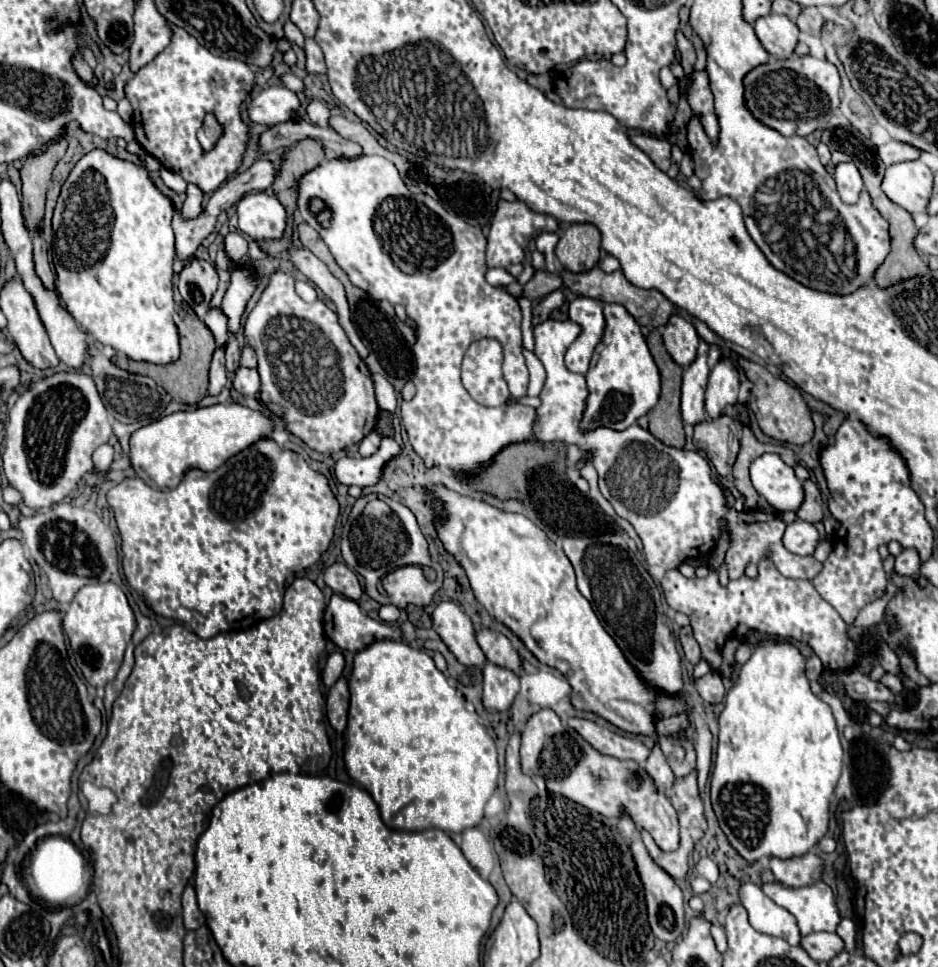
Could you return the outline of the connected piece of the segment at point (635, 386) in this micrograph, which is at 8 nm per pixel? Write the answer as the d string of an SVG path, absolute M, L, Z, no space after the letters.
M605 304L603 314L607 326L585 374L589 398L581 424L583 430L597 426L609 426L615 430L629 428L639 416L647 414L657 404L661 392L659 370L635 318L621 304Z

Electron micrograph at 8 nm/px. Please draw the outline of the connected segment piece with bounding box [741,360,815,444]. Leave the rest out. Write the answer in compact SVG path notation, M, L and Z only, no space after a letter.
M741 360L741 366L747 374L747 378L755 384L749 396L749 408L755 412L759 428L771 436L773 440L779 442L789 442L789 444L807 444L813 438L815 426L811 420L811 412L799 394L795 386L789 386L783 380L777 380L765 366L753 362L753 360Z

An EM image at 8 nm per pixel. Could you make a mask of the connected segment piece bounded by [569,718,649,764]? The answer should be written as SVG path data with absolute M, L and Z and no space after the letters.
M571 718L569 726L583 738L587 740L597 752L611 756L611 758L619 758L619 760L633 760L633 762L645 762L649 756L649 750L633 738L615 734L595 722L583 720L583 718Z

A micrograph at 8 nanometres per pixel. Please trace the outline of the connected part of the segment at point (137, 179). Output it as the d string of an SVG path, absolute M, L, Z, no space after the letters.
M95 148L91 152L87 152L71 170L71 174L67 176L55 212L53 212L53 264L57 270L57 292L61 296L61 300L67 306L67 312L101 344L113 346L115 350L127 354L131 360L143 360L143 362L151 362L151 364L169 364L175 362L179 358L179 336L177 336L177 328L173 324L173 310L175 310L175 302L173 302L173 262L175 262L175 236L173 236L173 228L171 228L171 218L173 218L173 204L171 198L161 192L155 182L149 178L147 170L139 164L133 164L129 160L121 160L113 154L109 154L107 150Z

